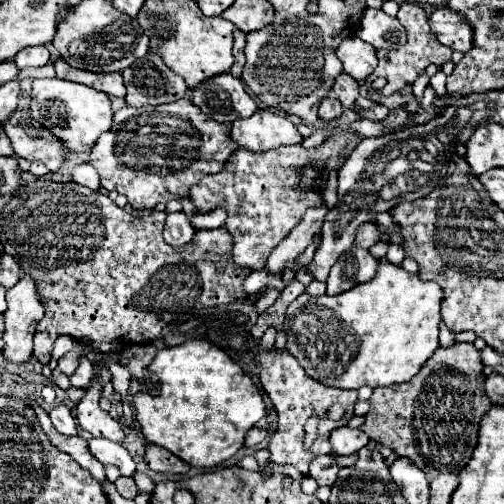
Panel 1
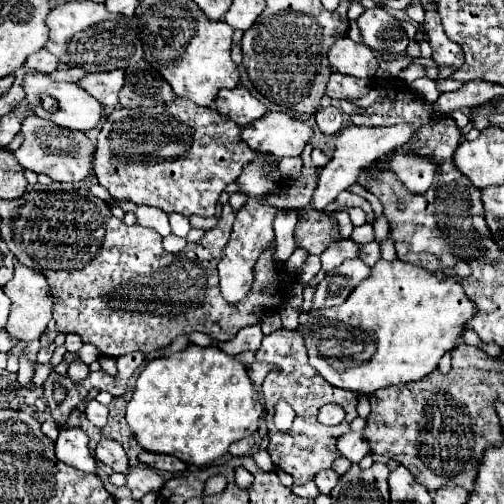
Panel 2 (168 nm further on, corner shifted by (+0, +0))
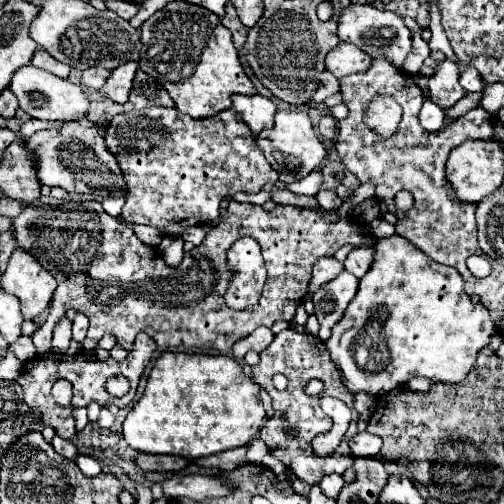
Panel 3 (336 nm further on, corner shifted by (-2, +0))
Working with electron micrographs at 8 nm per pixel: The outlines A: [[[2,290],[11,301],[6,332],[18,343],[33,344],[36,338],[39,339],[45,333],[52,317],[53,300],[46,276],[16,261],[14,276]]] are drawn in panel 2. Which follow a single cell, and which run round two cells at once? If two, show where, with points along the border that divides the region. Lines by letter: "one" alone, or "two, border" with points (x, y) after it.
A: one

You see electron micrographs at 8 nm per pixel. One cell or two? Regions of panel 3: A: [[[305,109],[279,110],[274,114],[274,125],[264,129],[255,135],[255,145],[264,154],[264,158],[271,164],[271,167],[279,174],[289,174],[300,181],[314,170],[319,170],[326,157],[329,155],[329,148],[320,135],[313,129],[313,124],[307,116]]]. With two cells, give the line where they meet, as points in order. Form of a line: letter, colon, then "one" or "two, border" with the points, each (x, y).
A: one

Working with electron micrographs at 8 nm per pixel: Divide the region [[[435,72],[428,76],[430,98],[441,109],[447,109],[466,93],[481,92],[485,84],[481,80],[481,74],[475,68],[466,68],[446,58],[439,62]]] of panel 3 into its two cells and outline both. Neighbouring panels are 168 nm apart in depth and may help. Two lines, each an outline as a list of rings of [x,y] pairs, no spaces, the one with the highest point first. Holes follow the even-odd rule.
[[[445,57],[445,60],[439,62],[439,66],[434,69],[435,72],[428,76],[430,98],[441,109],[450,108],[466,95],[459,83],[459,64]]]
[[[459,64],[460,78],[459,83],[466,93],[481,92],[485,88],[485,84],[481,80],[481,74],[475,68],[466,68]]]

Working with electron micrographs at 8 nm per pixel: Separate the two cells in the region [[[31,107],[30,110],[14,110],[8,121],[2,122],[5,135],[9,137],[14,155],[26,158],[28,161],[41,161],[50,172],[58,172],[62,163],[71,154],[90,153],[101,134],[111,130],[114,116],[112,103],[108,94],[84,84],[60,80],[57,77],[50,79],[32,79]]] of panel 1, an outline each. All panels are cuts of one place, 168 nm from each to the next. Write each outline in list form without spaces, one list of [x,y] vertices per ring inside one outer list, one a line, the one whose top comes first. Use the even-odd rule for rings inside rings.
[[[57,77],[32,81],[31,116],[60,139],[61,147],[68,155],[90,153],[101,134],[111,130],[114,112],[110,97],[105,92]]]
[[[14,110],[2,126],[17,157],[31,162],[41,161],[54,173],[69,158],[64,147],[61,147],[60,139],[33,120],[30,110]]]

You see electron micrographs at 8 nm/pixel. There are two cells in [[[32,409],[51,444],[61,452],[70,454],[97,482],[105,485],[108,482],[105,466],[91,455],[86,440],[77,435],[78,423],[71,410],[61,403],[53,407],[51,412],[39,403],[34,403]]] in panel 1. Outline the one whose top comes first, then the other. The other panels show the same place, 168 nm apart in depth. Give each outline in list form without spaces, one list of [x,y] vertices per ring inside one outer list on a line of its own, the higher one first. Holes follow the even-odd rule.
[[[34,403],[32,409],[51,444],[57,447],[58,450],[61,450],[61,452],[70,454],[74,458],[74,461],[77,461],[80,466],[89,471],[97,482],[105,485],[105,483],[108,482],[105,466],[91,455],[90,450],[87,448],[86,440],[83,440],[83,438],[78,435],[68,436],[57,432],[56,428],[53,427],[51,423],[51,417],[45,406]]]
[[[64,404],[53,407],[51,412],[48,412],[51,417],[51,423],[60,434],[75,436],[78,433],[78,423],[74,419],[73,414]]]

